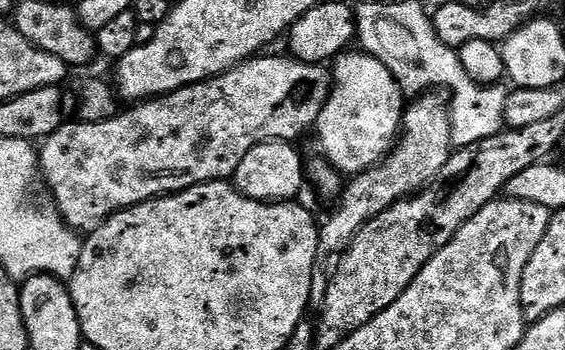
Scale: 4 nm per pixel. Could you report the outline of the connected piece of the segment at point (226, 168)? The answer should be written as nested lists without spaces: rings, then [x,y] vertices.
[[[266,53],[261,57],[247,59],[245,63],[233,67],[230,71],[225,71],[224,74],[218,75],[215,79],[205,79],[202,83],[193,83],[191,87],[182,87],[170,95],[160,95],[157,99],[139,102],[137,105],[131,106],[134,107],[131,111],[123,110],[108,121],[100,121],[99,123],[63,122],[62,127],[56,129],[56,133],[52,133],[47,139],[41,140],[40,175],[44,183],[46,179],[47,185],[50,186],[51,193],[49,192],[49,194],[52,196],[52,202],[66,223],[79,233],[95,231],[108,217],[112,217],[117,211],[123,211],[125,207],[134,207],[136,204],[149,199],[157,199],[159,195],[173,195],[175,191],[183,191],[201,183],[210,183],[214,179],[229,180],[236,173],[240,161],[244,161],[244,157],[248,157],[248,153],[256,145],[279,141],[298,141],[298,138],[309,127],[311,130],[317,124],[320,113],[330,96],[332,75],[321,63],[305,63],[299,59],[287,57],[285,54],[283,54],[284,56],[270,54]]]

